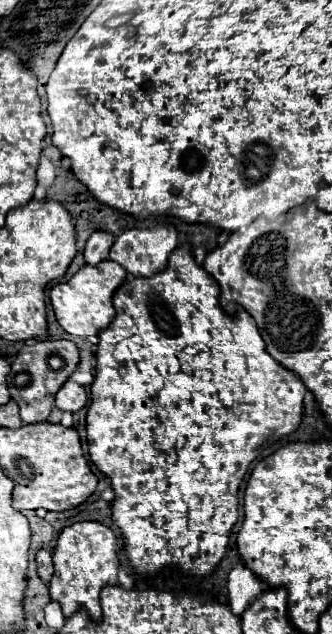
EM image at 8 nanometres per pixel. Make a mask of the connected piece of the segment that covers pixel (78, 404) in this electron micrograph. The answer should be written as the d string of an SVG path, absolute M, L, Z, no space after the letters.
M67 380L67 382L61 386L61 390L57 392L55 404L57 404L57 408L67 410L67 412L77 412L77 410L81 410L81 408L87 404L85 388L79 386L79 384L73 382L73 380Z

